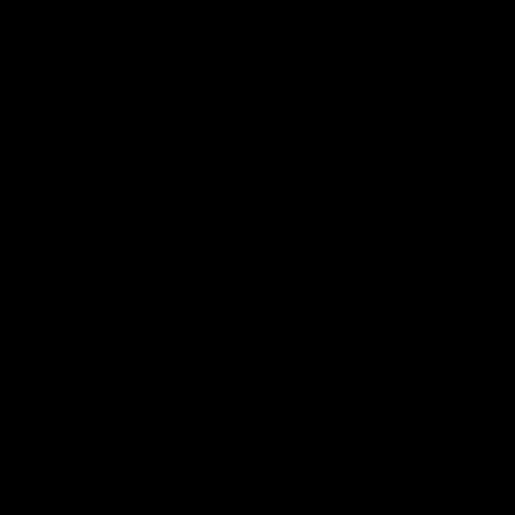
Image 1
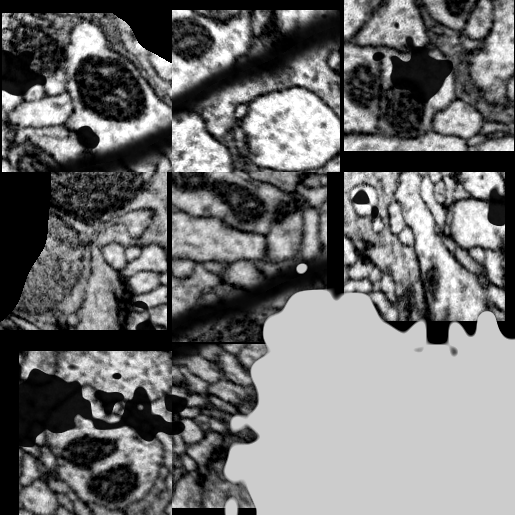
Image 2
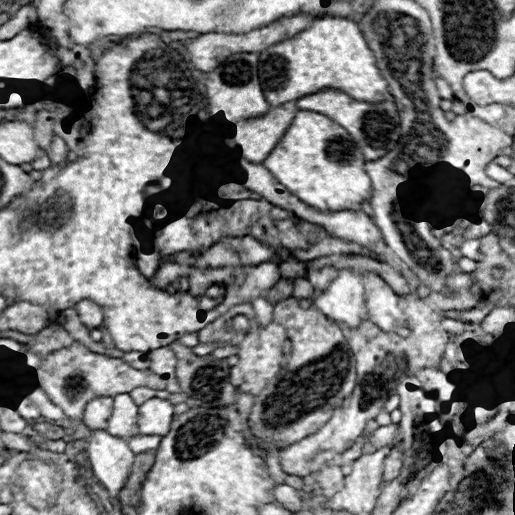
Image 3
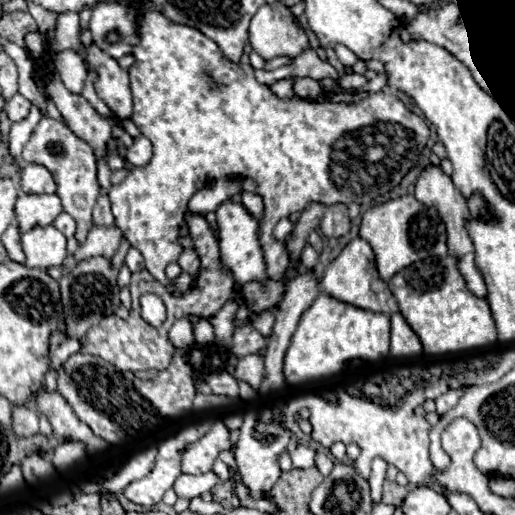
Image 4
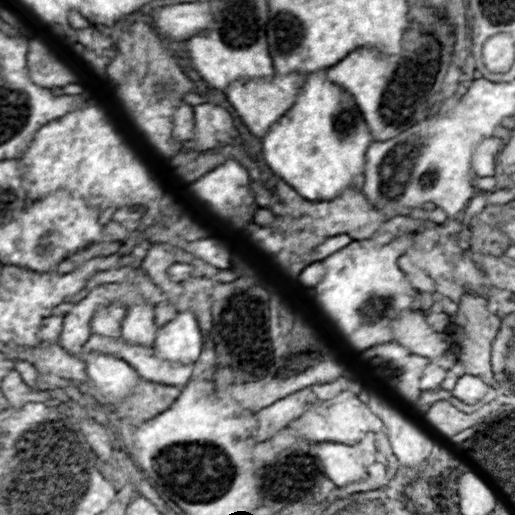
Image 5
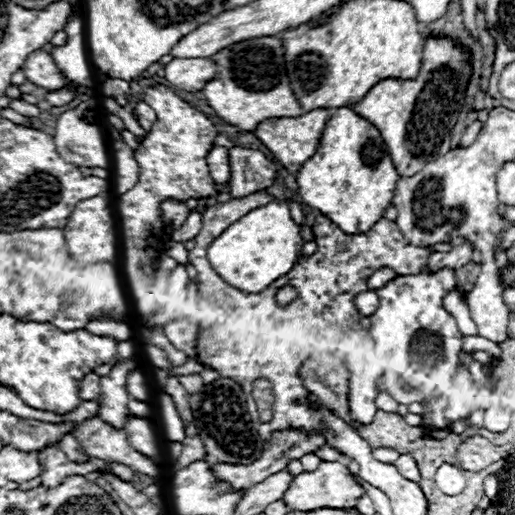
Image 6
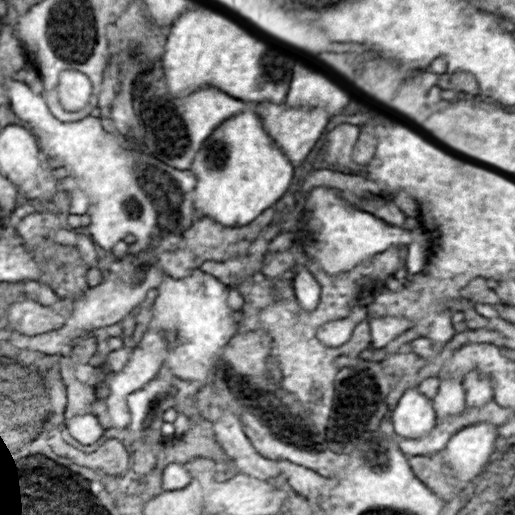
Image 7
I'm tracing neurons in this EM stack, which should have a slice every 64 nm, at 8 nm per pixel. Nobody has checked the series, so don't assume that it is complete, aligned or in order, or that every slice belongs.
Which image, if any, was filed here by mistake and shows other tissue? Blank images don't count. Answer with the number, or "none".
none

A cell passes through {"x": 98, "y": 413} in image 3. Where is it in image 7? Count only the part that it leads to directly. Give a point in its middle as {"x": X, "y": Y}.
{"x": 478, "y": 390}

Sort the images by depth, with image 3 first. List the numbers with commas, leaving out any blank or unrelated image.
3, 4, 7, 5, 6, 2

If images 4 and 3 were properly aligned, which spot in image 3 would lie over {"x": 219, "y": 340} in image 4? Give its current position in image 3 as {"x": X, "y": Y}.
{"x": 276, "y": 259}

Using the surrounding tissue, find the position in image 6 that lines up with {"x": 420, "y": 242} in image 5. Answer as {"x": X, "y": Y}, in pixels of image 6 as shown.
{"x": 459, "y": 282}

